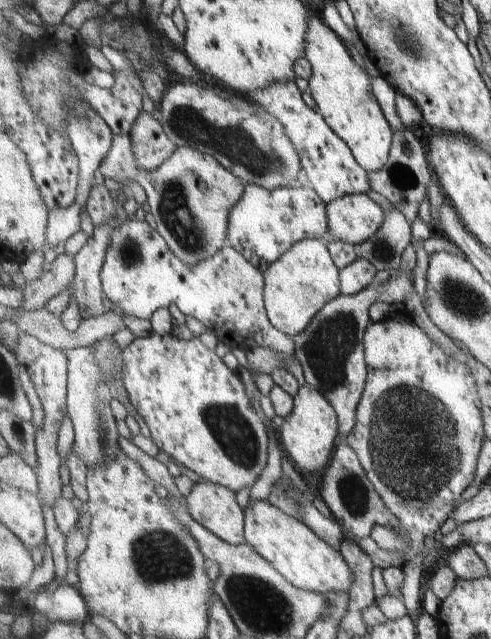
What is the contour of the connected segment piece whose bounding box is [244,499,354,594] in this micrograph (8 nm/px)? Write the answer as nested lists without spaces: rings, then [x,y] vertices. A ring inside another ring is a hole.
[[[268,499],[248,503],[244,508],[244,515],[245,542],[297,588],[323,594],[333,591],[350,594],[354,575],[345,557],[318,537],[309,525],[271,504]]]

